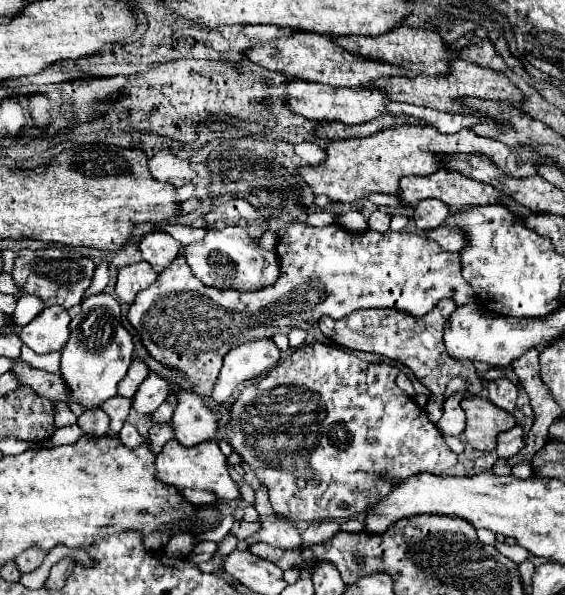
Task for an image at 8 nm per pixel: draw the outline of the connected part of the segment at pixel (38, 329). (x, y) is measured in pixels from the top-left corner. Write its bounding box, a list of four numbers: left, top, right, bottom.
[21,305,69,353]

